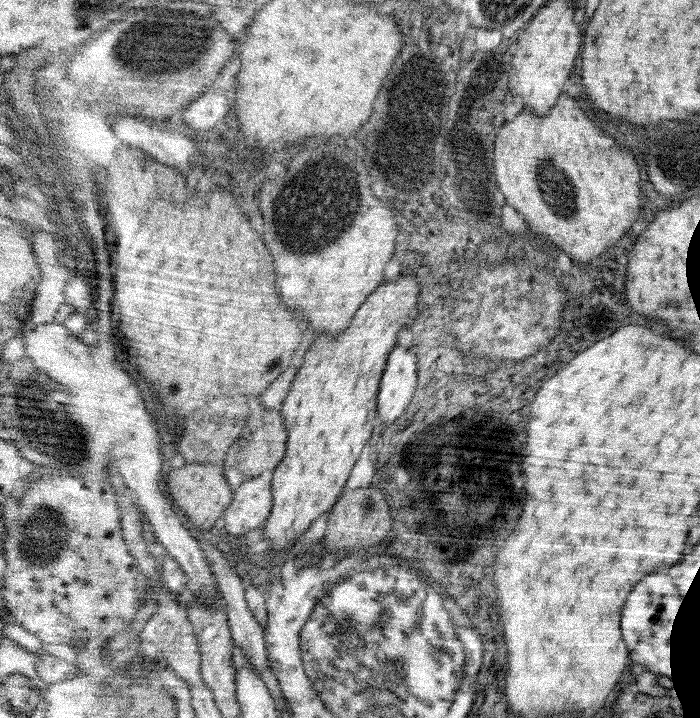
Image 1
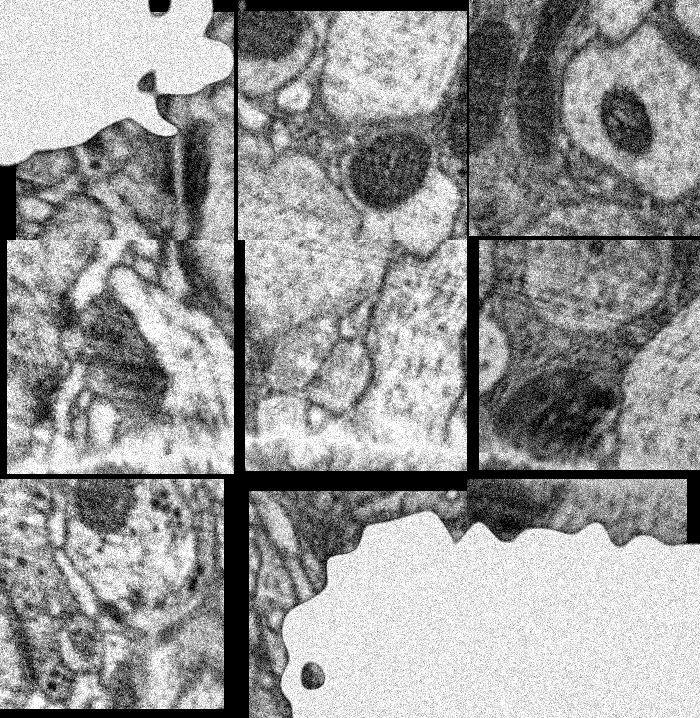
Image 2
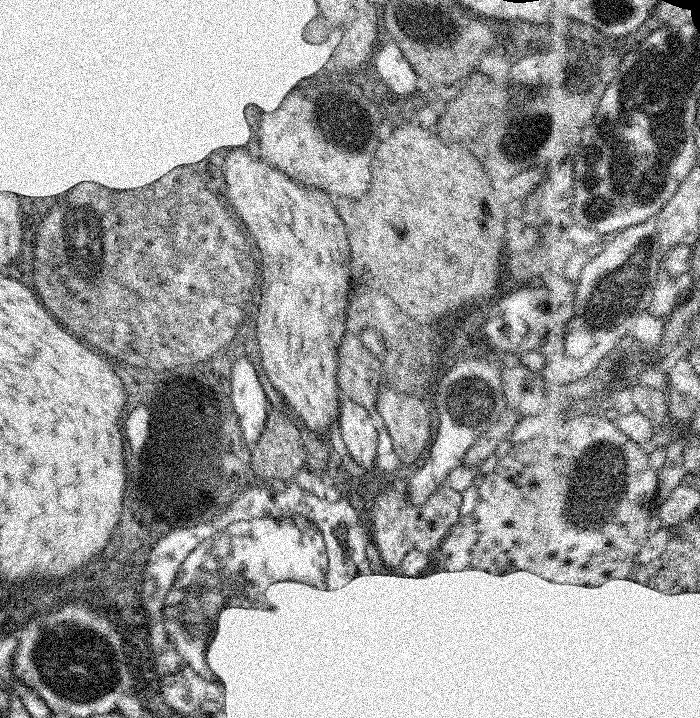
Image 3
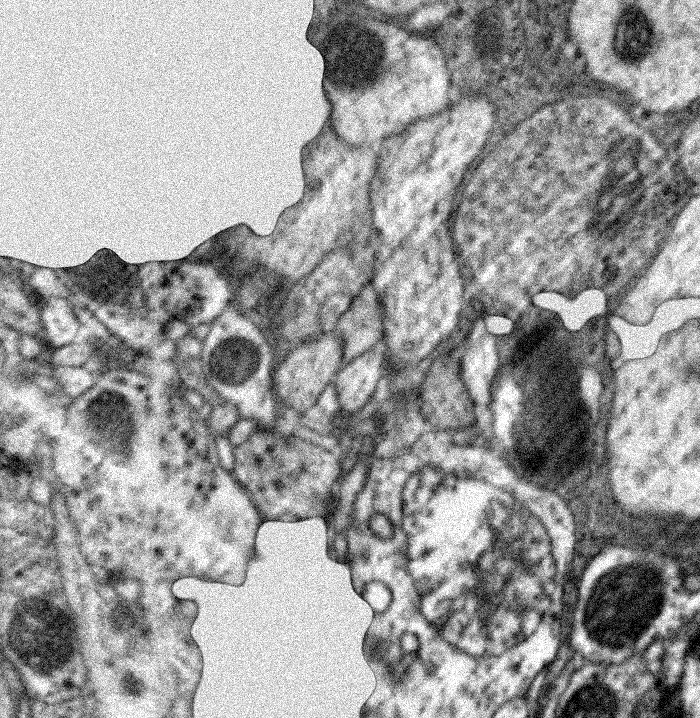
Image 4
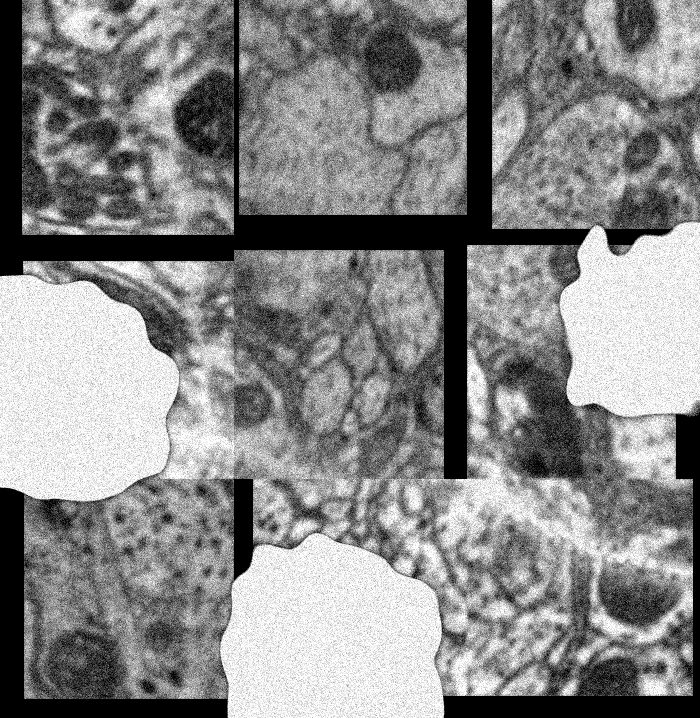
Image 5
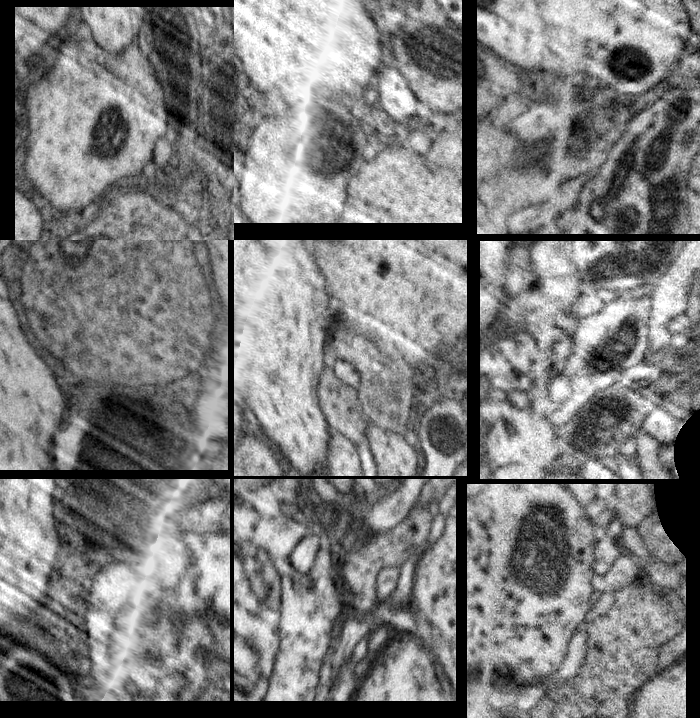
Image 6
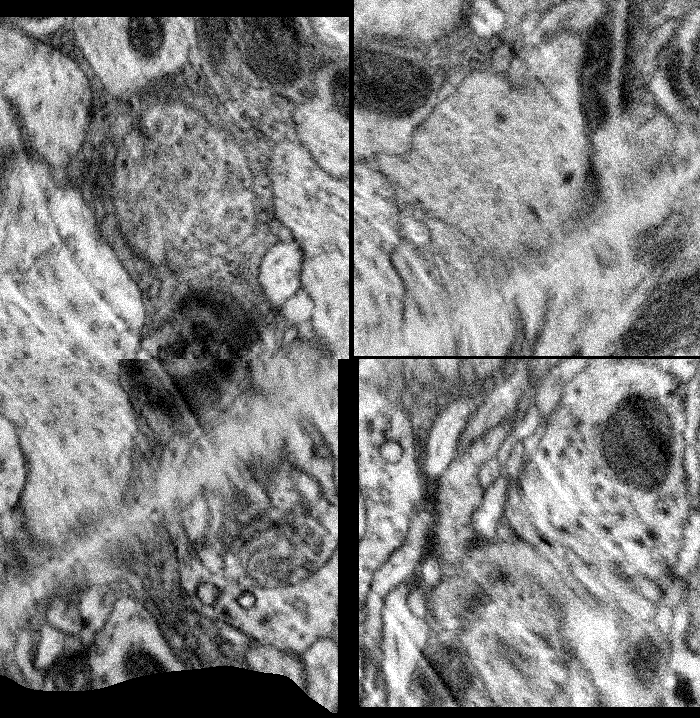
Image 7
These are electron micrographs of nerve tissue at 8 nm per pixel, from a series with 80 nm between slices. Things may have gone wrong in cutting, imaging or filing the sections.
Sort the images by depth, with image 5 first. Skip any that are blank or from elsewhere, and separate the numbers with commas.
5, 4, 3, 6, 7, 2, 1

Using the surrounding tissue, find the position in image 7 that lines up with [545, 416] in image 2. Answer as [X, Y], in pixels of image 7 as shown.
[212, 331]

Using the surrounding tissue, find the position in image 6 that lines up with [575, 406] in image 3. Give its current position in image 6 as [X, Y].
[556, 455]

